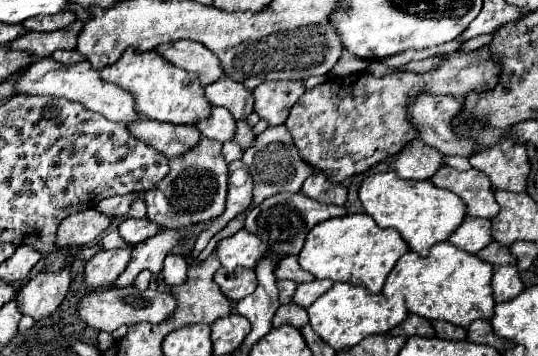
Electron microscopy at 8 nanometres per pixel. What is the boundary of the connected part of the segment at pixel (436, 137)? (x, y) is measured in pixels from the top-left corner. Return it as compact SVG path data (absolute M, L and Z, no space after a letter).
M421 94L409 106L411 120L417 128L417 138L437 148L445 156L469 158L479 150L473 140L463 140L453 134L450 121L463 109L463 102L453 96L431 96Z

